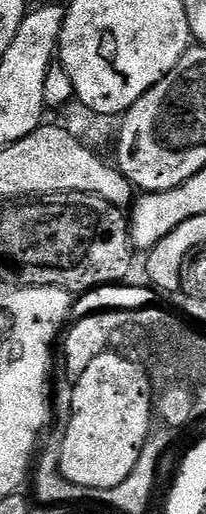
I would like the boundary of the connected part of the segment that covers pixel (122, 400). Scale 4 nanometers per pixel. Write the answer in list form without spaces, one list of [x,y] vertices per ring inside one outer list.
[[[101,357],[101,361],[93,361],[93,369],[85,373],[85,381],[80,381],[81,389],[74,389],[74,415],[71,417],[71,425],[67,432],[67,439],[63,443],[63,453],[60,472],[71,483],[79,487],[110,489],[123,483],[135,471],[135,463],[139,463],[139,455],[143,451],[143,439],[145,439],[145,421],[151,421],[151,402],[149,402],[149,385],[145,385],[145,377],[141,377],[141,369],[128,365],[126,361],[117,361],[117,357]]]

